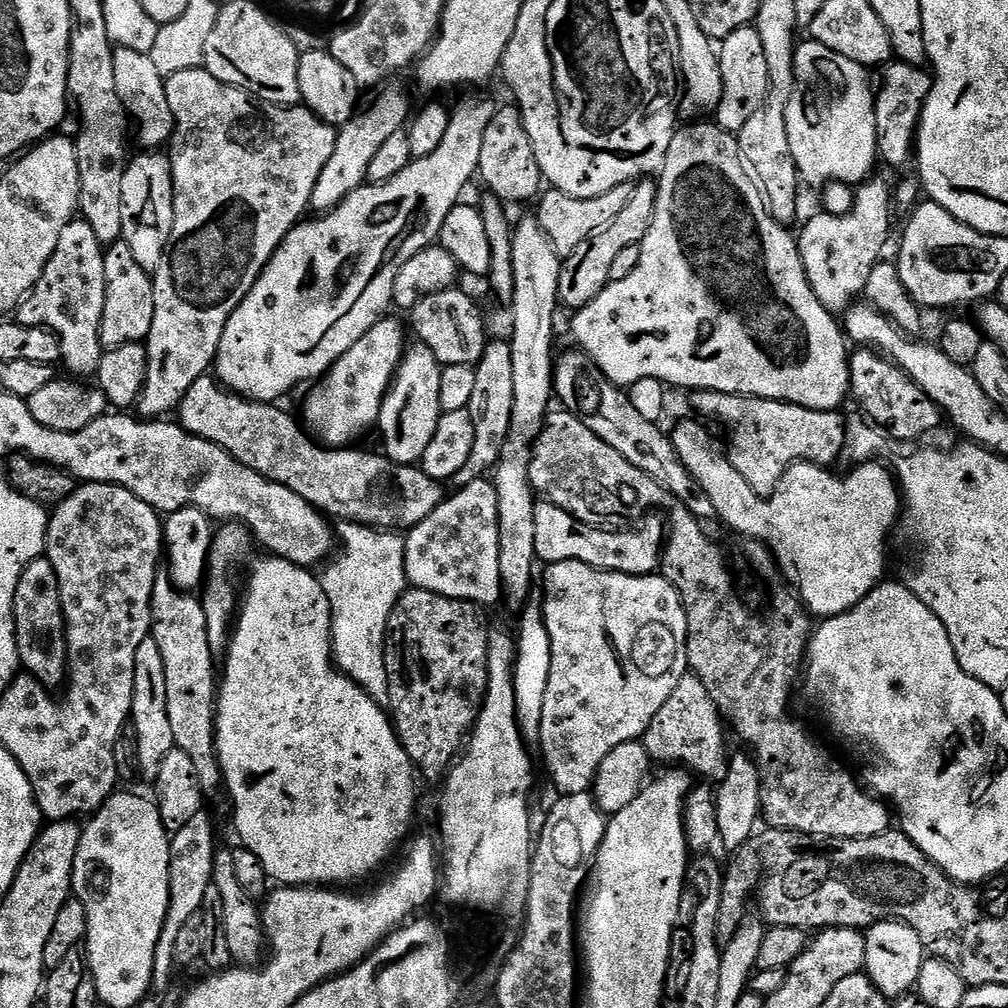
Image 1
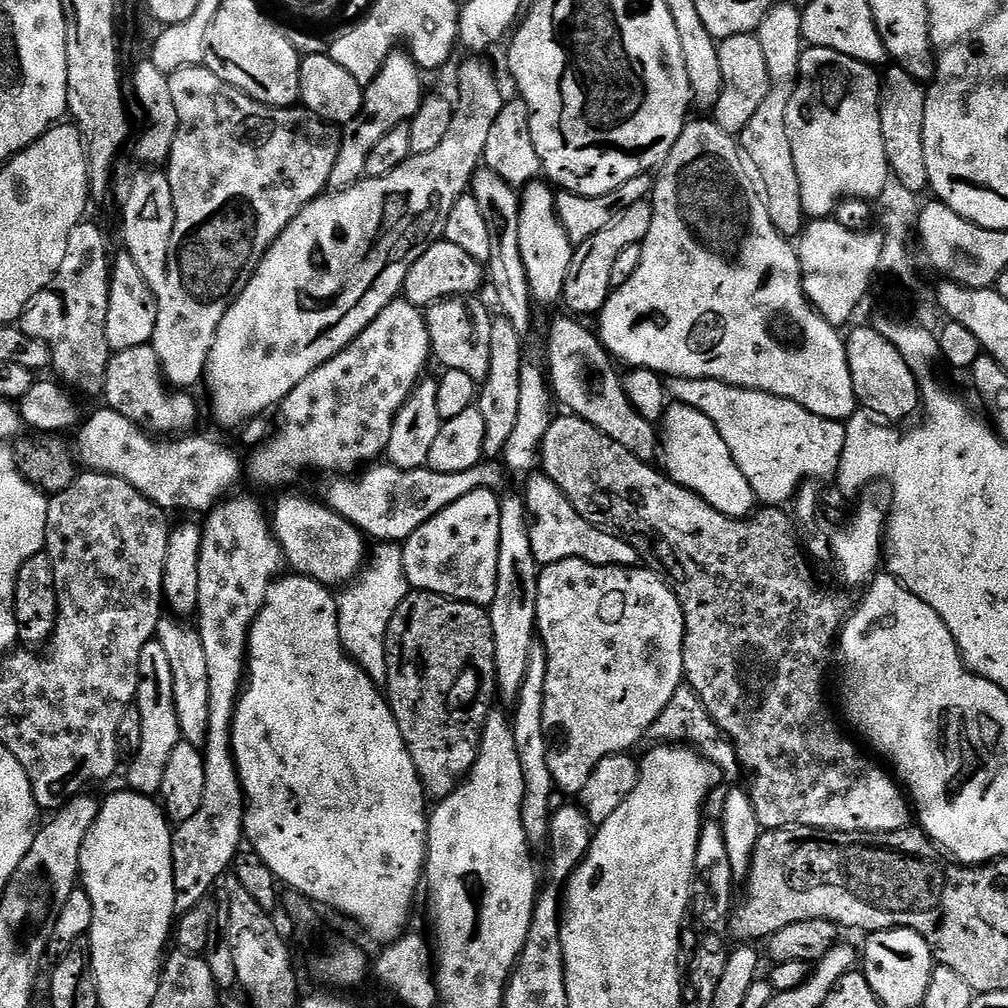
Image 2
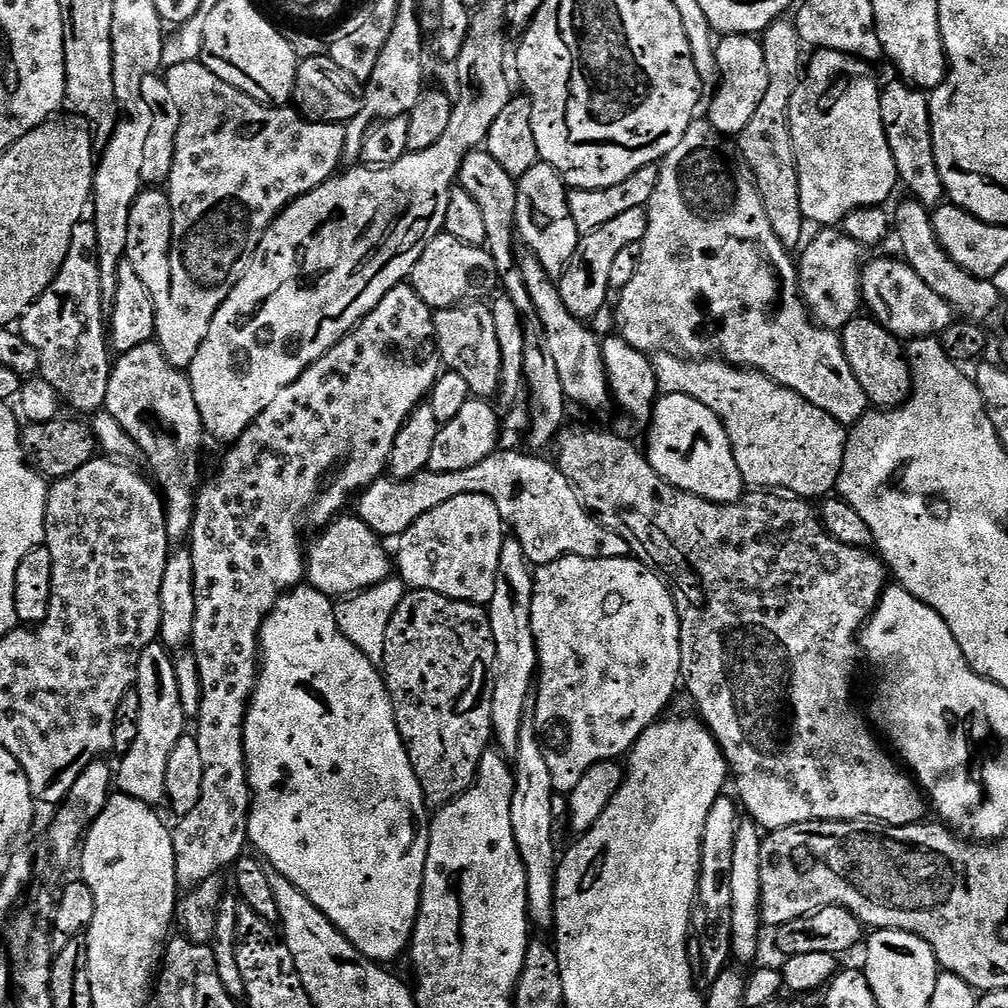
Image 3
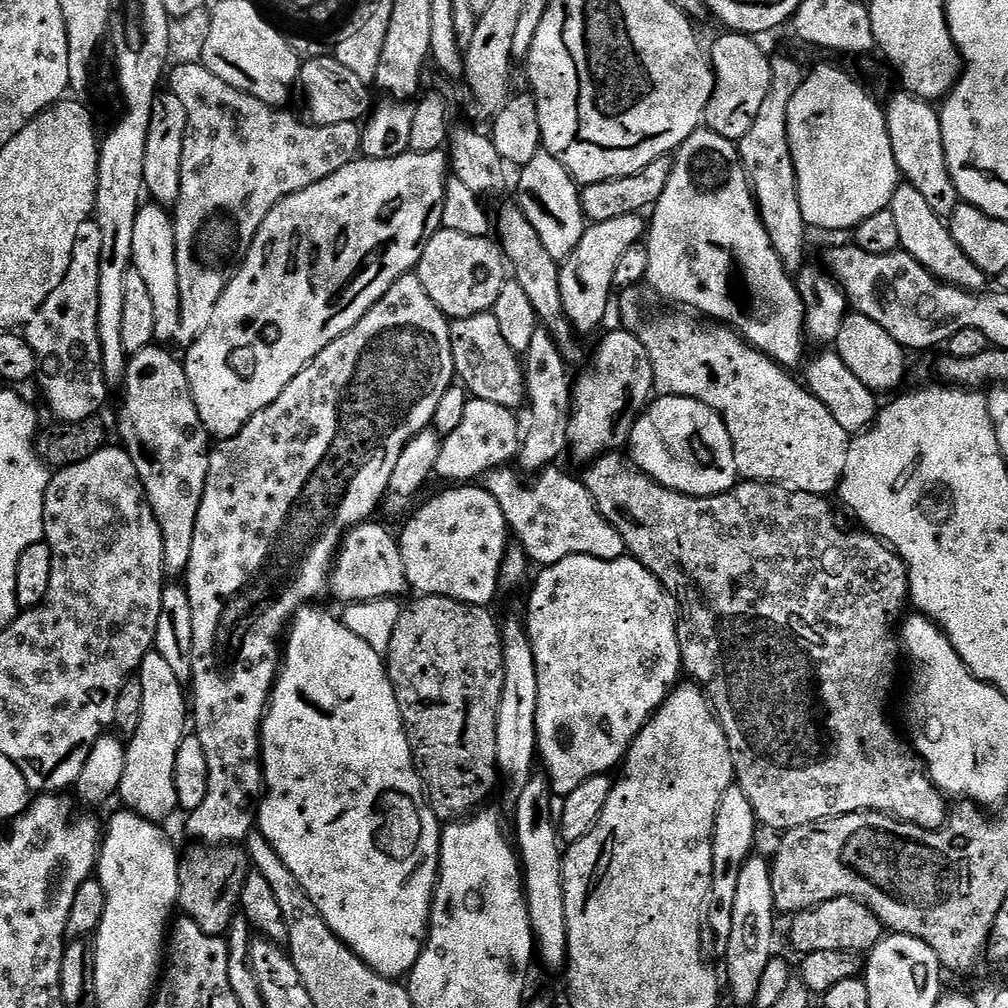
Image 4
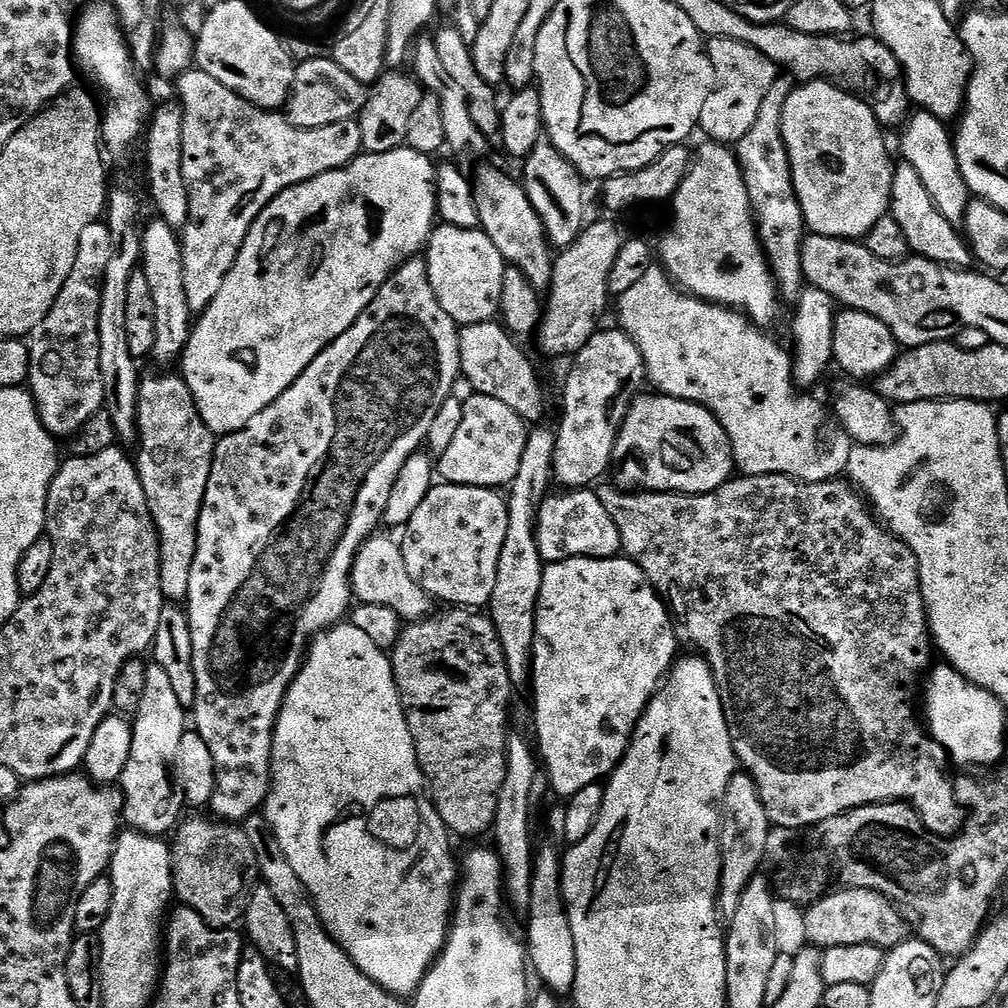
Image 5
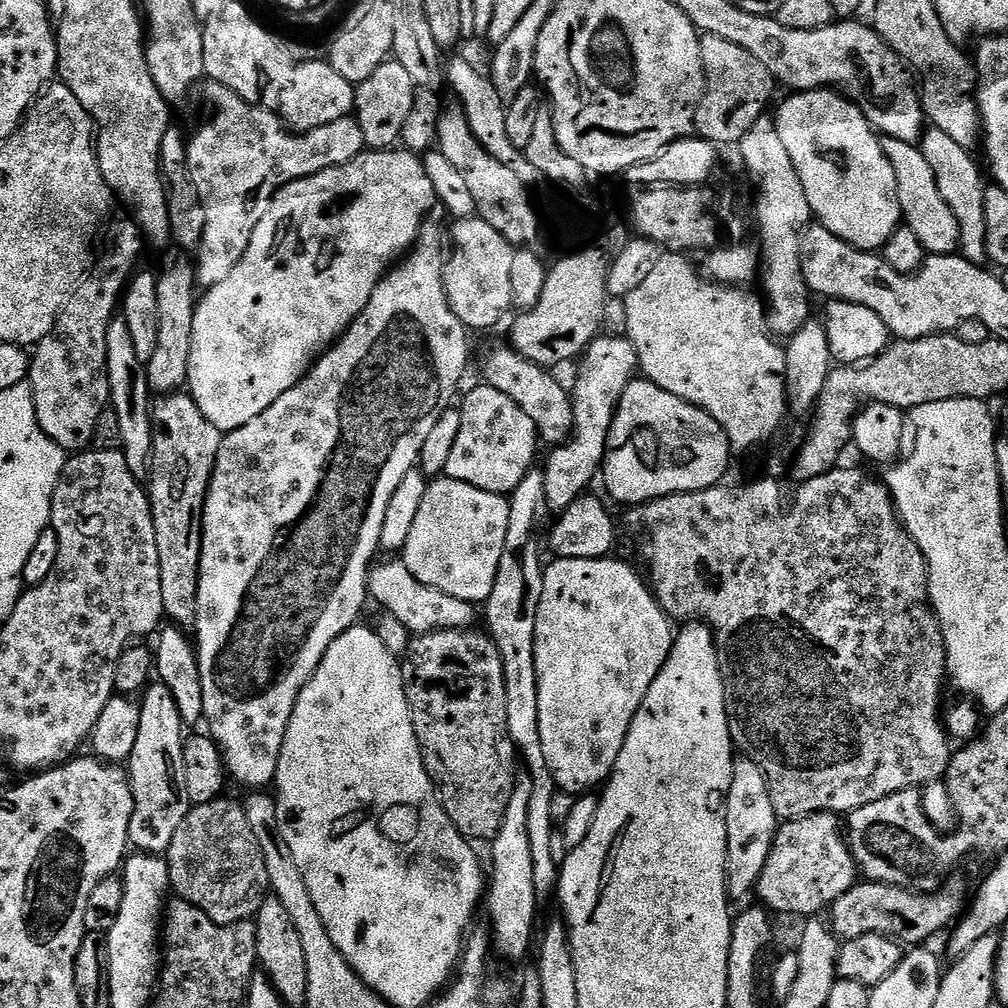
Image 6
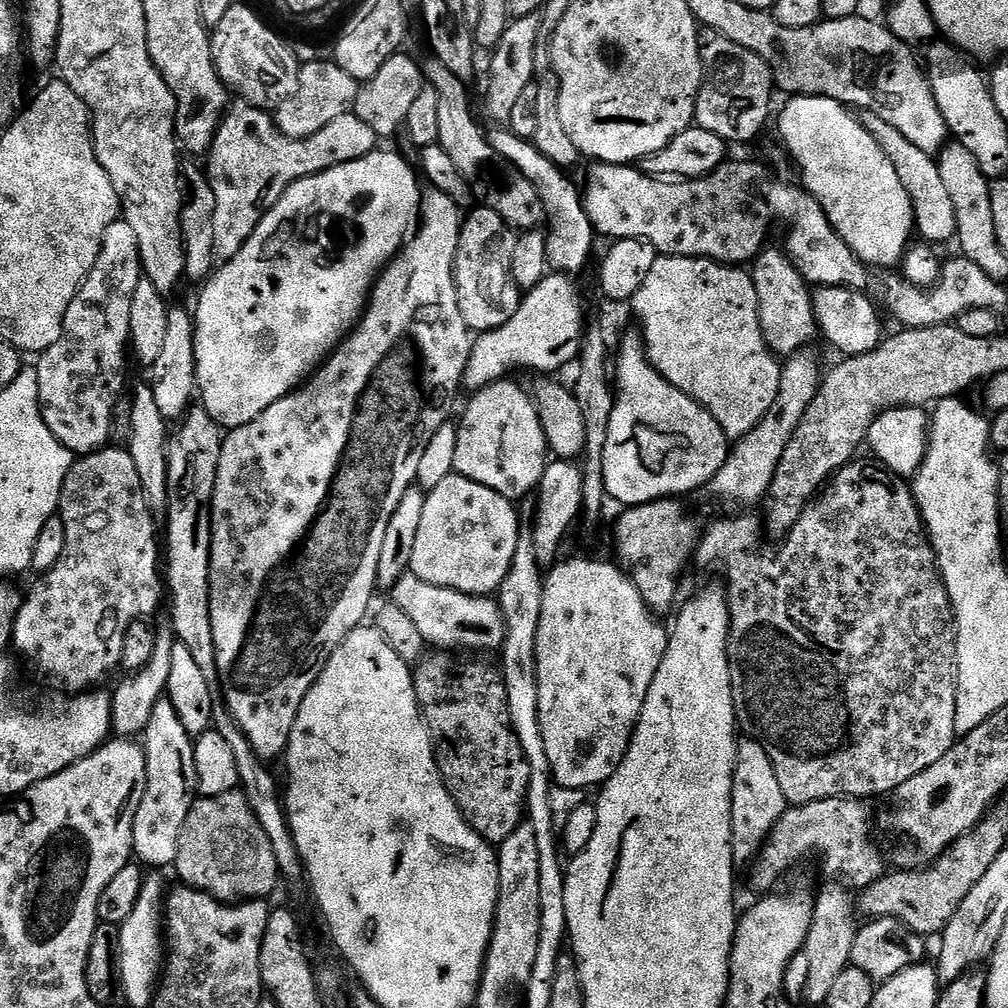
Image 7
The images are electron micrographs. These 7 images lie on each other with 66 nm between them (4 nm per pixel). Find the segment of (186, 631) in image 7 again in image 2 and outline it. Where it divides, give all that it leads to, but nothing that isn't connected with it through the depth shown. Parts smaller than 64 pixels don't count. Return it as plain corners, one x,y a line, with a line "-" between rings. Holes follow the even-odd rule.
151,344
134,346
134,350
122,350
109,355
102,393
103,403
145,432
160,438
191,433
196,424
196,404
188,396
191,395
187,391
173,390
166,383
158,356
154,354

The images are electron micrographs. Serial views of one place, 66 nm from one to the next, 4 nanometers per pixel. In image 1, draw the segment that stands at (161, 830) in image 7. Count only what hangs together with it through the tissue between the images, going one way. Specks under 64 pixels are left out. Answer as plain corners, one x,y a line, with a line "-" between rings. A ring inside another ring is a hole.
151,638
138,646
138,658
134,658
134,698
132,699
131,731
136,733
138,746
138,772
141,777
155,778
162,770
162,758
176,747
170,730
170,717
166,715
166,670
162,666
162,654
158,642

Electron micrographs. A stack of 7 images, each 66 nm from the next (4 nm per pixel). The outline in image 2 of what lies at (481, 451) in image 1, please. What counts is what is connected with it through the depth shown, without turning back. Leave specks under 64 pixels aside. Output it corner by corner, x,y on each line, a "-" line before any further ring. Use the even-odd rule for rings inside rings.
503,318
493,319
490,330
490,362
486,378
478,388
478,407
480,417
486,426
484,439
484,456
500,458
504,455
504,447
510,434
514,431
518,419
518,386
520,385
520,366
526,353
520,346
522,338
514,326

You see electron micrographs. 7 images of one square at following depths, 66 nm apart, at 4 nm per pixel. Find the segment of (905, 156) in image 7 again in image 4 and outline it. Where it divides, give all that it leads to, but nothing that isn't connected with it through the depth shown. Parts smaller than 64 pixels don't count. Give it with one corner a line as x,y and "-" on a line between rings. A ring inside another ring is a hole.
901,183
896,189
890,209
898,228
899,247
910,253
930,275
966,292
983,293
989,287
990,277
982,270
978,270
978,266
974,266
970,258
966,258
958,242
954,242
951,227
945,223
940,214
931,209
929,202
922,198
922,194
912,184

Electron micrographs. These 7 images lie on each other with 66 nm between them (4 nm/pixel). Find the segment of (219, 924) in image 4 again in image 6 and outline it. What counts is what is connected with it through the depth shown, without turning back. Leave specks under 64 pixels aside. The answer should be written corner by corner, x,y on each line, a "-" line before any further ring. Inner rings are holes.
227,798
211,800
205,804
192,804
182,826
174,834
166,853
168,861
168,882
177,897
198,906
216,924
238,924
255,917
261,900
269,895
266,861
258,846
250,822
246,822
243,803

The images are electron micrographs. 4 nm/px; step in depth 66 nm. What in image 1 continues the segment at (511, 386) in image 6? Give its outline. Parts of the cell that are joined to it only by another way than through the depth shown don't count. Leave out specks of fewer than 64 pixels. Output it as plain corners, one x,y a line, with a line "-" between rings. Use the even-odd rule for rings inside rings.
453,286
442,290
438,294
430,294
422,298
410,310
412,316
412,328
416,331
416,340
428,347
434,354
434,358
441,366
449,364
475,365
482,358
484,348
488,345
489,337
484,336
484,320
480,317
480,308
464,292
459,292
459,287

